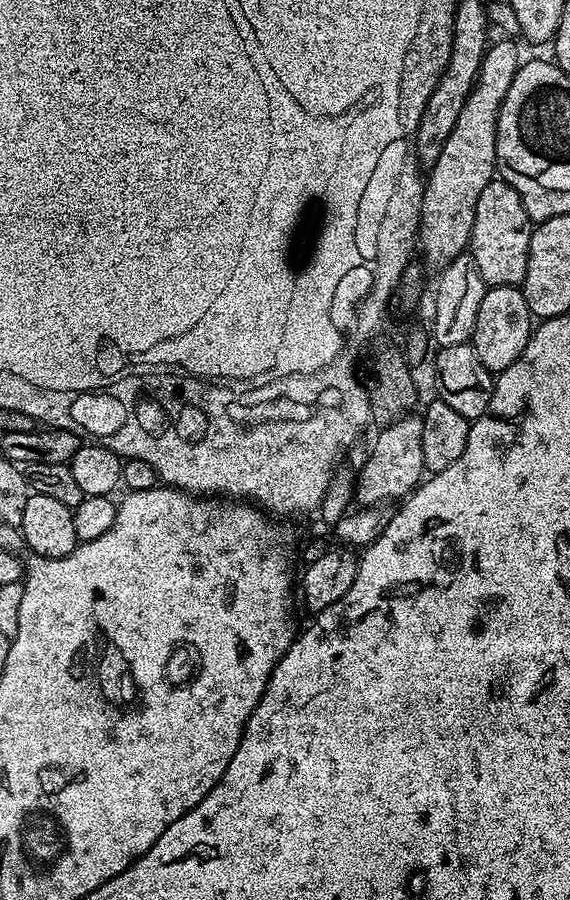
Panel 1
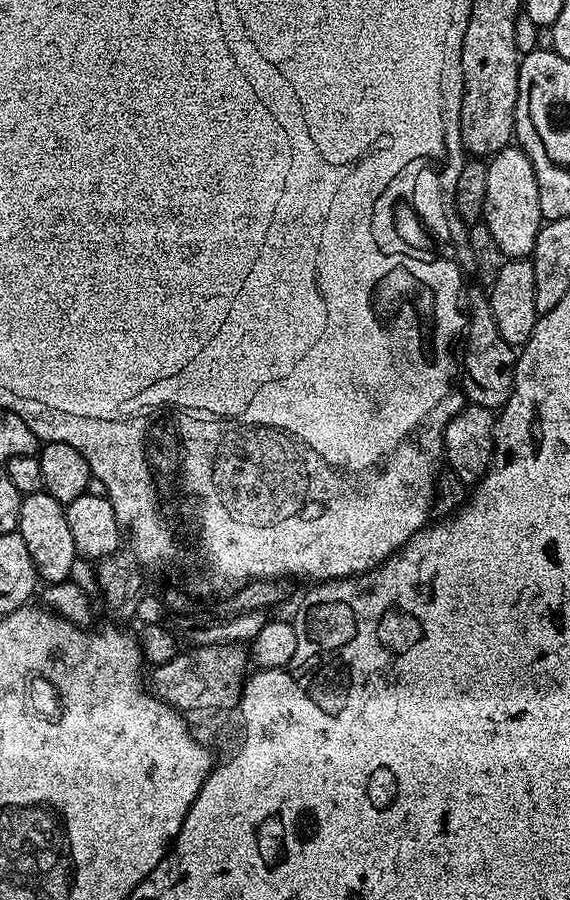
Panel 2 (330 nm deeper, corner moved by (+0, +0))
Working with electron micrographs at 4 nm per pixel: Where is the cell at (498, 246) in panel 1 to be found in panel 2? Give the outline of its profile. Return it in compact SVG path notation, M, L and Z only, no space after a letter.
M509 146L496 153L487 161L488 173L482 186L484 192L484 216L482 223L490 230L498 250L505 258L523 260L531 257L534 242L542 227L540 199L538 198L538 178L534 166L524 149Z

